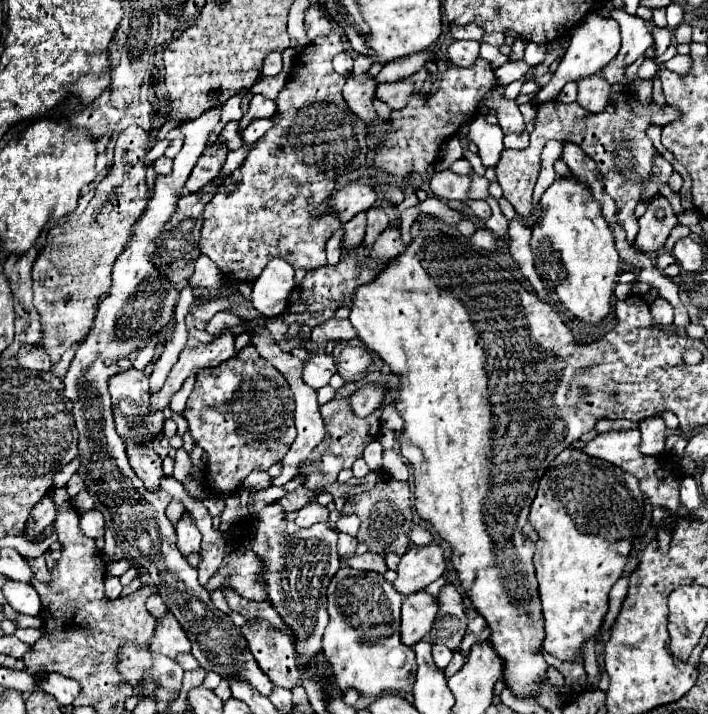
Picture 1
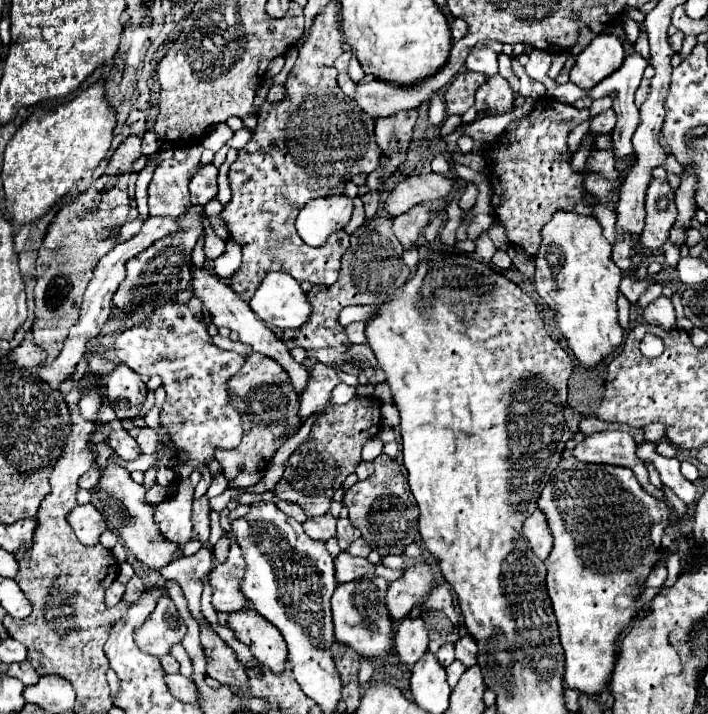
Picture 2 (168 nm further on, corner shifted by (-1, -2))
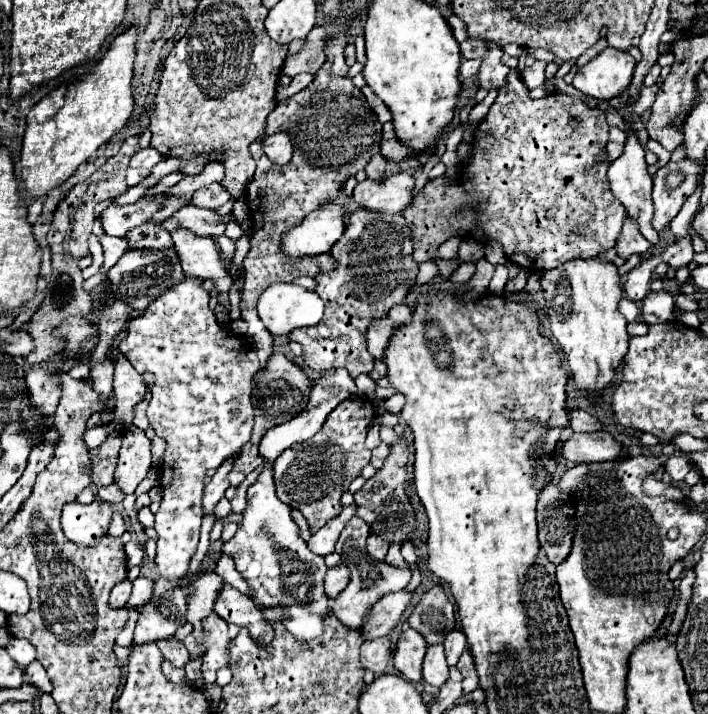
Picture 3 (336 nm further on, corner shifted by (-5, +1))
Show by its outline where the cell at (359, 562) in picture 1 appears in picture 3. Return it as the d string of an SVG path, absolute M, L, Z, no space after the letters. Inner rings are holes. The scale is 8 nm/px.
M344 562L334 566L334 568L328 568L326 578L324 578L324 592L328 594L328 598L330 600L336 598L346 588L348 580L350 580L350 570Z

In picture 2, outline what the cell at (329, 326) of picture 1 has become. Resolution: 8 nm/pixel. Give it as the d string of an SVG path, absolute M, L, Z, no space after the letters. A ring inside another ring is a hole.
M362 321L350 323L348 327L344 327L344 333L346 333L346 337L348 337L348 341L350 341L350 343L366 343L364 323L362 323Z

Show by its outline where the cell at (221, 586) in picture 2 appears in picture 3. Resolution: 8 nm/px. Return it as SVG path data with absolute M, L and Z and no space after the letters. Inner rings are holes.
M206 572L204 576L196 578L188 588L188 622L194 628L202 628L202 620L212 614L214 600L224 586L222 578L216 572Z

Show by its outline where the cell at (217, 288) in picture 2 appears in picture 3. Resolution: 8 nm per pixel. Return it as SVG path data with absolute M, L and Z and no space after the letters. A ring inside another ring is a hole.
M184 228L172 232L172 242L174 242L176 254L180 256L180 264L186 276L214 280L216 290L220 290L218 304L230 306L228 290L234 282L220 260L220 250L216 242L210 236L196 236Z

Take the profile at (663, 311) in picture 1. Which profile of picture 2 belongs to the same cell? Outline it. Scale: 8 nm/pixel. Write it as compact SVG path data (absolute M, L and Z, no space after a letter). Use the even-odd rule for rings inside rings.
M658 297L656 301L652 301L646 309L644 309L644 319L650 325L658 325L662 329L674 329L676 323L676 315L674 315L674 307L672 301L668 297Z

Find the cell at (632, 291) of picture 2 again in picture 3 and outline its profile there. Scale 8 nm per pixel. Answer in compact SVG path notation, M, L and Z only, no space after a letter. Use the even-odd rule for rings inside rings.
M626 296L620 300L620 312L624 314L624 318L626 318L628 322L636 320L636 316L640 314L638 304L636 304L636 302L632 302L632 300L630 300L630 298L626 298Z

